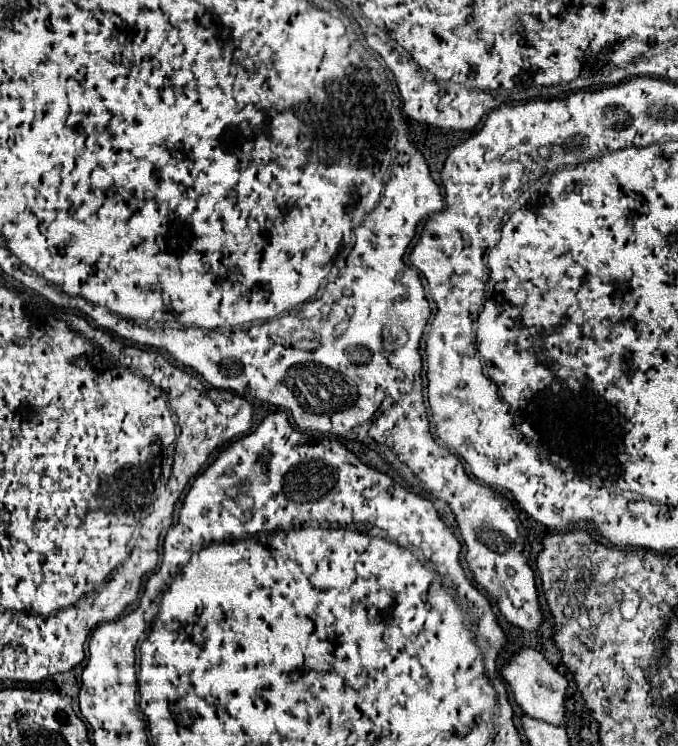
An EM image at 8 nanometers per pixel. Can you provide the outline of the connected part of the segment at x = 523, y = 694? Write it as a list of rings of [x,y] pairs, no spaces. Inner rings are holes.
[[[522,648],[502,670],[502,676],[508,680],[508,684],[514,690],[516,702],[520,708],[526,712],[526,716],[548,722],[552,726],[568,728],[566,720],[566,690],[568,690],[568,680],[552,666],[546,662],[546,658],[532,648]]]

